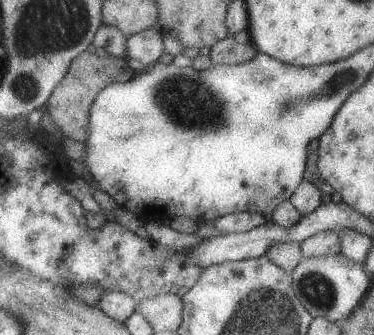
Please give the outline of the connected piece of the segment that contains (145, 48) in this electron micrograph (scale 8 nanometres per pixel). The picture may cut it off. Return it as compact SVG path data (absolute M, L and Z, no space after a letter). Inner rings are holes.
M158 27L143 30L134 36L128 37L128 55L142 64L156 64L164 56L164 36Z

